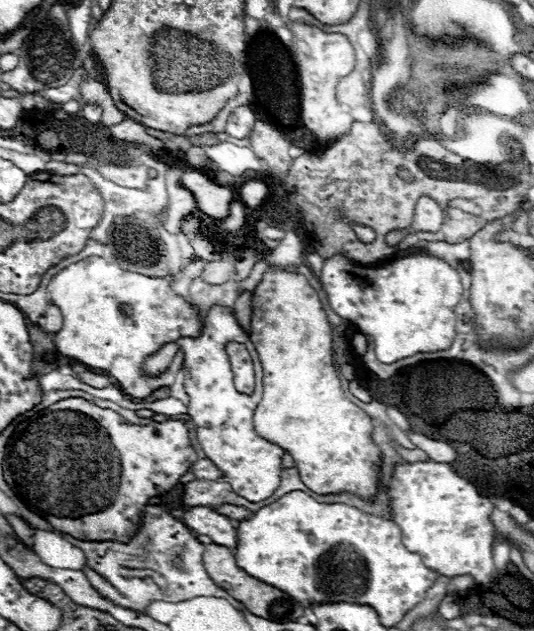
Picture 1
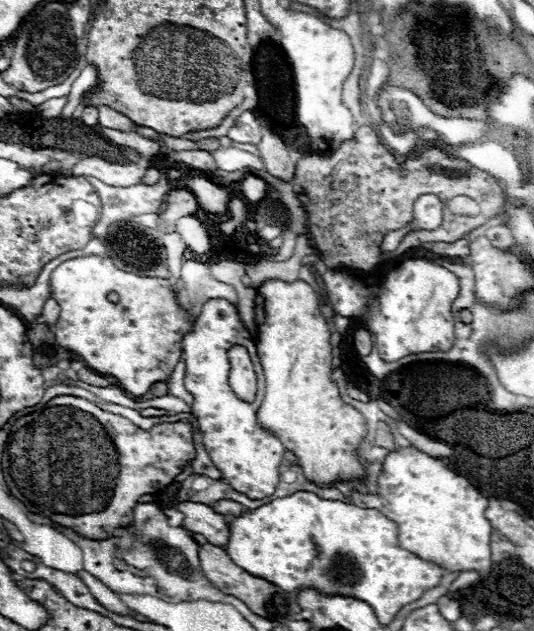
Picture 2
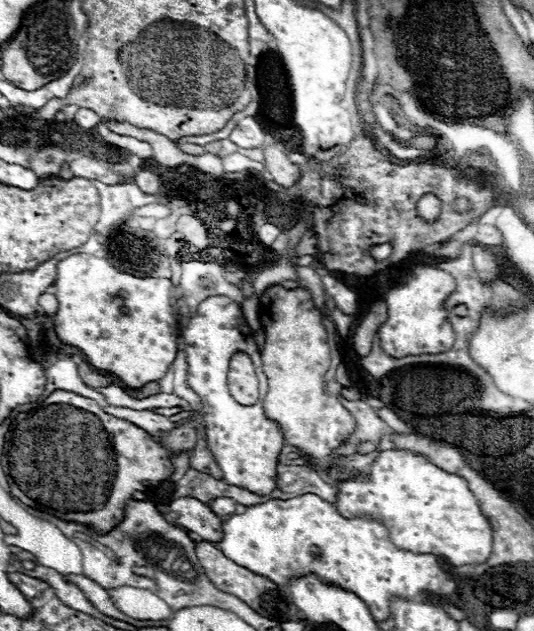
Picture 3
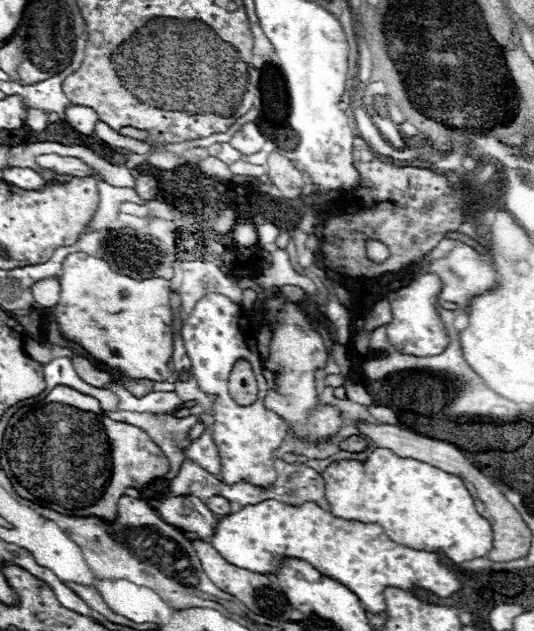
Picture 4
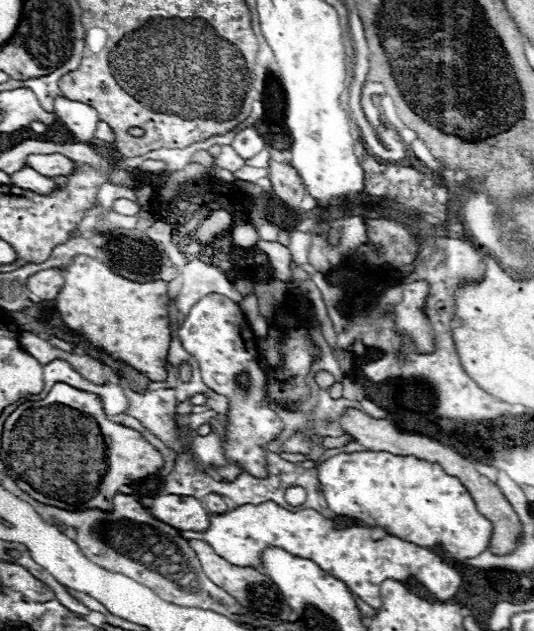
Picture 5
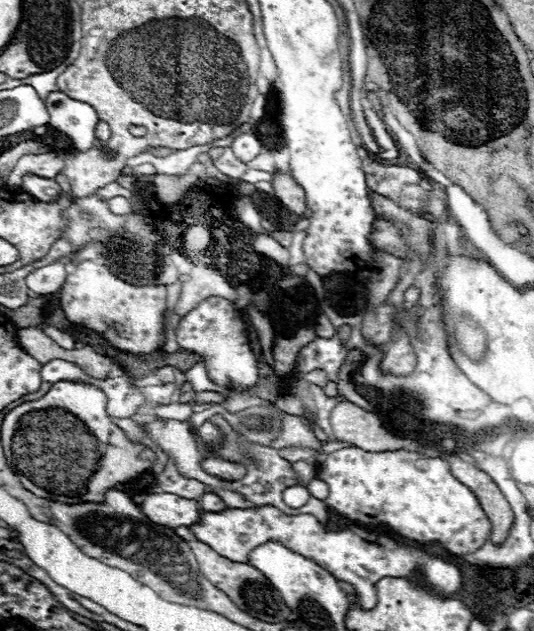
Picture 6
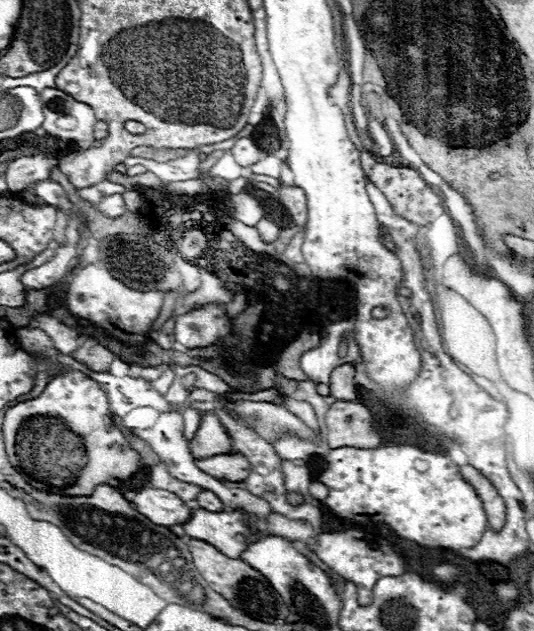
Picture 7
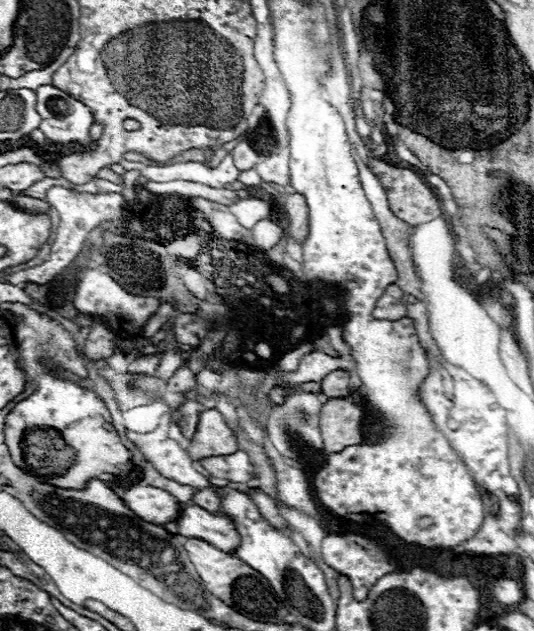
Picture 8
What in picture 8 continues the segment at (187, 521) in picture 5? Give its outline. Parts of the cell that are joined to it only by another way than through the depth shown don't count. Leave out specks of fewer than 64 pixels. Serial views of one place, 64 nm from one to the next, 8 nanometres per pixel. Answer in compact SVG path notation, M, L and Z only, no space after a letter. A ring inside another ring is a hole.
M134 484L130 488L112 486L112 490L134 514L150 524L162 526L166 522L174 522L180 514L180 504L166 490L142 484Z

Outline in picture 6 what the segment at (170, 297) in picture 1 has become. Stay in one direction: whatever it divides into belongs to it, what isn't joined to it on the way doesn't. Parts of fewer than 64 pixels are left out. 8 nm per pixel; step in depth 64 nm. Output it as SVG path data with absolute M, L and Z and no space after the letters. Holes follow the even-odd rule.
M86 260L66 276L60 292L60 306L70 322L98 332L118 350L132 354L162 350L166 286L132 286L116 278L106 266Z

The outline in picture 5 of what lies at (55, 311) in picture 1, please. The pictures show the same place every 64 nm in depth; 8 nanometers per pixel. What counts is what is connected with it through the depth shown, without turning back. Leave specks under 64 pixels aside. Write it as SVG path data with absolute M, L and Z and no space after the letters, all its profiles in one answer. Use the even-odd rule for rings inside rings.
M62 268L40 270L28 278L28 288L36 300L56 300L62 284L64 284L64 270Z

